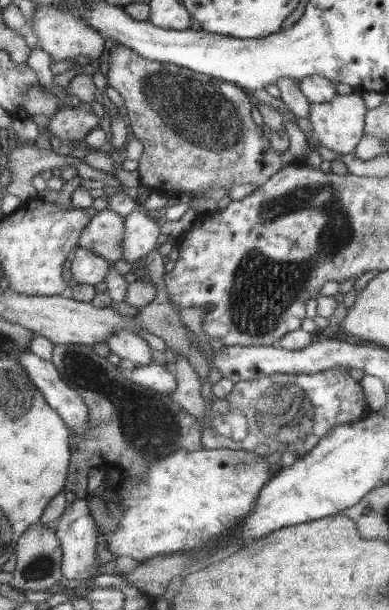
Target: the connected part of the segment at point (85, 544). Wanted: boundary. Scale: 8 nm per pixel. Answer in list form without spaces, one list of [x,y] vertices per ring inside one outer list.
[[[76,498],[72,503],[67,503],[61,515],[54,519],[54,535],[61,545],[61,574],[66,579],[94,577],[93,573],[100,565],[95,554],[97,529],[94,522],[85,498]]]

